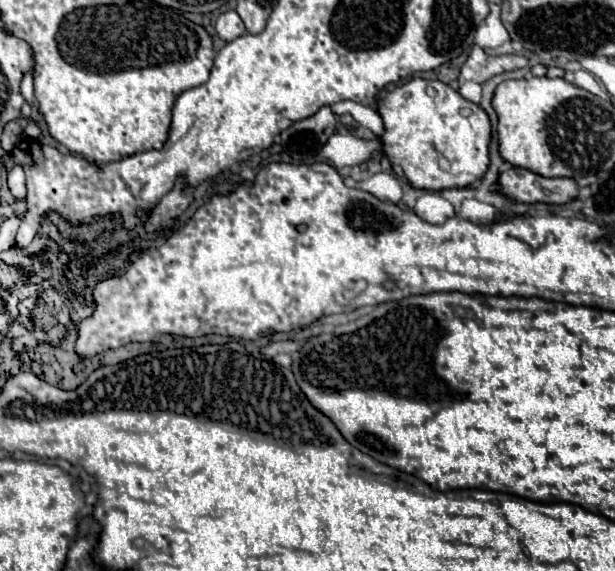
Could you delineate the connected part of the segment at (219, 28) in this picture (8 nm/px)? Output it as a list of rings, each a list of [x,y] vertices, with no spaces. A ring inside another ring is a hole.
[[[228,10],[228,12],[220,14],[220,18],[216,20],[216,32],[222,40],[230,42],[230,40],[242,36],[246,32],[246,28],[244,28],[244,22],[240,20],[240,16],[234,10]]]

